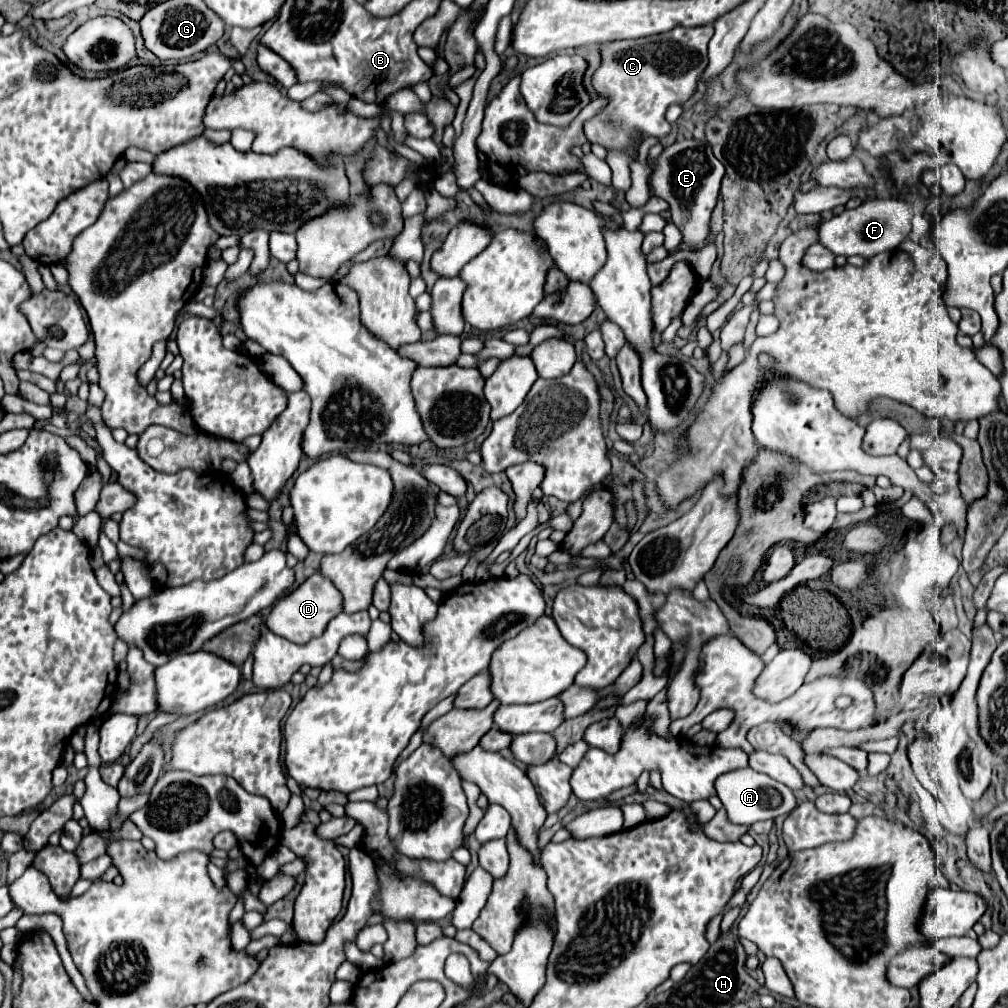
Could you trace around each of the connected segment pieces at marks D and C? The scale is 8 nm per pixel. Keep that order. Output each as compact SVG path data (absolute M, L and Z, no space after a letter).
M313 574L299 588L295 588L291 594L281 598L273 606L271 614L267 616L267 628L273 634L287 638L295 644L307 644L309 640L319 638L325 632L329 620L333 620L341 612L343 612L343 594L335 588L335 584L329 578L325 578L323 574Z
M713 24L709 26L697 26L693 30L669 30L665 34L655 34L649 38L637 38L637 40L619 40L619 42L609 42L609 44L601 44L599 46L599 54L601 54L601 66L595 70L591 84L593 90L597 92L597 96L607 98L605 108L601 108L601 112L593 118L589 118L583 124L585 136L591 144L601 144L607 150L621 150L623 154L633 152L633 156L637 158L637 150L629 150L629 148L637 148L641 140L645 138L665 138L671 132L671 124L665 120L665 112L671 104L685 104L689 98L693 98L695 90L697 90L697 80L701 76L701 72L707 66L707 44L713 36Z

